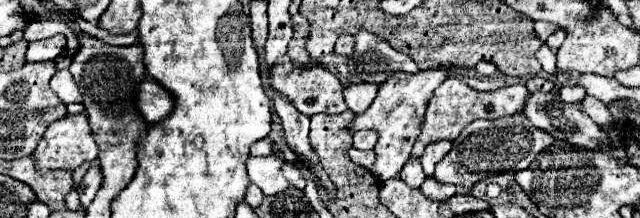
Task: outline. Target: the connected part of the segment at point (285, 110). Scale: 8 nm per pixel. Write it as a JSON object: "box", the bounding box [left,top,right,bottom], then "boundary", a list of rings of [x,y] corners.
{"box":[274,91,318,167],"boundary":[[[274,91],[274,109],[276,109],[276,115],[280,117],[282,125],[284,125],[284,135],[286,135],[286,141],[290,145],[290,149],[294,149],[296,153],[304,153],[306,161],[314,167],[318,157],[316,153],[312,153],[312,147],[308,143],[308,127],[310,127],[310,117],[308,115],[302,115],[294,105],[290,105],[290,101]]]}

